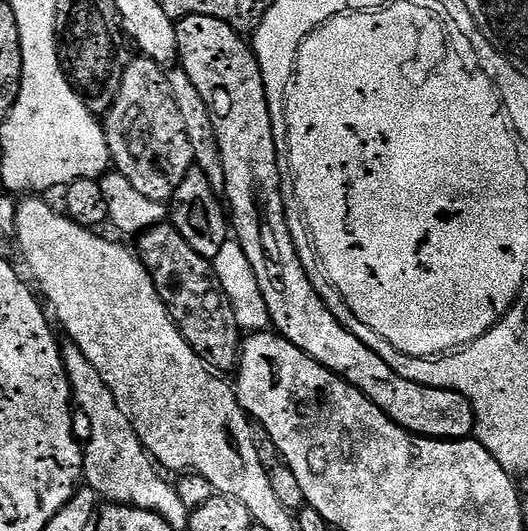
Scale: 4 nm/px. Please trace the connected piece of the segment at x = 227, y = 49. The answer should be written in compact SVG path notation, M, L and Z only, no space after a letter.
M186 16L176 22L176 53L178 55L179 65L186 72L186 76L190 76L190 80L194 84L194 88L198 88L202 100L206 100L206 108L210 108L210 116L214 120L214 132L218 136L218 148L222 152L222 164L224 165L224 189L226 195L226 206L230 211L230 226L234 231L235 241L238 243L239 249L243 250L246 260L248 261L248 269L251 277L254 279L254 286L260 289L260 298L264 301L264 306L268 309L268 314L272 317L275 333L282 335L286 340L290 340L290 344L294 344L302 352L306 352L306 356L310 356L318 364L325 366L330 372L340 375L344 381L349 382L352 386L357 386L360 391L370 399L378 408L382 408L382 412L386 412L394 419L402 428L406 428L411 434L421 434L423 438L442 438L445 440L455 440L457 438L467 438L476 429L476 417L472 411L470 400L466 400L466 396L462 396L453 390L443 390L442 388L434 388L433 386L423 386L414 380L406 380L406 376L398 376L398 372L394 372L394 368L390 368L390 364L386 364L386 360L382 360L382 356L378 356L378 352L374 352L366 344L362 344L362 340L358 340L358 336L354 336L350 331L341 324L330 312L330 308L322 300L322 296L318 296L318 292L314 288L314 284L310 284L306 268L300 259L300 253L296 251L296 245L292 239L292 233L288 227L288 217L284 215L284 197L280 191L282 181L282 166L278 161L278 139L272 131L272 117L270 110L272 108L268 102L269 87L266 85L266 80L262 76L262 68L256 59L256 51L251 45L244 43L245 35L234 29L230 24L226 24L222 20L214 20L214 16Z

